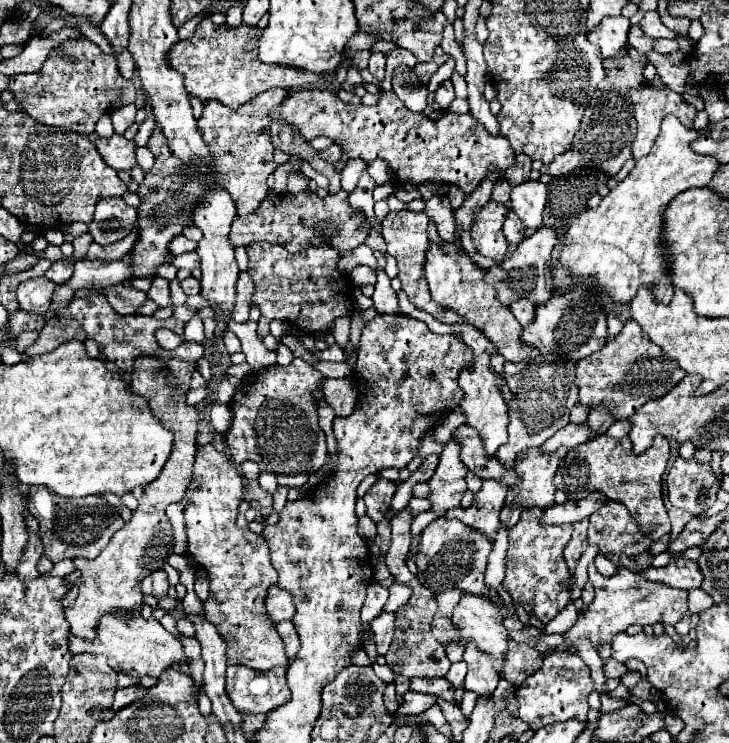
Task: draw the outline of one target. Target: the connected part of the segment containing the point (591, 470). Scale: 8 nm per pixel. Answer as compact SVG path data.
M600 435L580 445L576 451L568 451L568 455L560 461L554 483L558 489L564 489L572 499L578 499L584 493L584 489L606 493L610 501L626 505L626 509L632 513L642 531L648 533L654 541L658 541L662 535L670 533L670 521L662 501L662 475L668 457L670 441L660 435L656 435L652 447L640 455L632 453L632 441L628 441L628 437L614 439L608 435Z

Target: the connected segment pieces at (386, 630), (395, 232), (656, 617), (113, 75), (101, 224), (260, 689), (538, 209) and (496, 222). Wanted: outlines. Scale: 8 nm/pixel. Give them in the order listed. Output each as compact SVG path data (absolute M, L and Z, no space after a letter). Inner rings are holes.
M382 612L370 622L371 629L375 634L374 641L378 647L378 655L386 655L392 637L395 634L395 614Z
M390 211L386 215L386 219L382 221L382 227L384 227L384 237L386 237L386 243L388 243L388 253L392 257L396 257L396 263L398 263L398 279L402 281L402 289L406 291L406 295L410 297L410 301L430 313L434 319L446 323L446 325L454 325L454 323L464 323L462 317L458 317L458 313L452 313L452 309L444 309L436 303L432 303L430 299L430 291L428 291L428 285L426 285L426 277L424 277L424 251L428 249L428 235L426 235L426 225L428 225L428 215L426 213L414 213L414 211Z
M590 565L588 577L596 589L596 599L588 607L588 611L578 617L576 625L564 633L566 645L570 645L572 641L576 641L580 637L588 637L594 645L598 645L598 641L612 641L614 633L622 633L634 623L638 623L642 627L654 625L654 623L676 625L688 611L688 591L672 589L668 585L660 585L660 583L642 579L638 573L634 573L630 569L618 569L618 573L614 577L602 577L596 571L596 567Z
M68 39L50 51L40 71L28 75L10 77L10 91L32 119L76 131L80 135L94 133L98 119L112 111L118 97L120 107L134 103L136 89L132 81L126 81L118 73L118 61L114 55L106 55L98 45L88 39Z
M120 197L100 199L96 203L94 221L90 223L90 235L98 245L116 243L132 231L136 219L138 219L136 209L126 205L124 199Z
M234 665L226 671L226 693L240 711L270 713L288 701L286 669L270 669L268 673L256 673L254 669Z
M526 181L512 187L510 209L524 221L528 229L542 225L542 211L546 205L546 185L540 181Z
M488 201L484 207L476 211L470 233L480 255L490 259L506 257L508 241L502 233L502 223L506 215L508 207L504 203L494 203L494 201Z

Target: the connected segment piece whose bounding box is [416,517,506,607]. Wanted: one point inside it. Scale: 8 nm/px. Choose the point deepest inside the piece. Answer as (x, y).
(449, 555)

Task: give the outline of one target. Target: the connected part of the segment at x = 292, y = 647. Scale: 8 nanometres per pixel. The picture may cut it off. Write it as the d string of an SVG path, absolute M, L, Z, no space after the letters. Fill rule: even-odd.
M280 621L278 625L278 633L284 641L284 647L286 647L286 655L288 659L292 661L300 649L300 639L298 639L298 633L296 633L296 627L292 625L292 621Z

